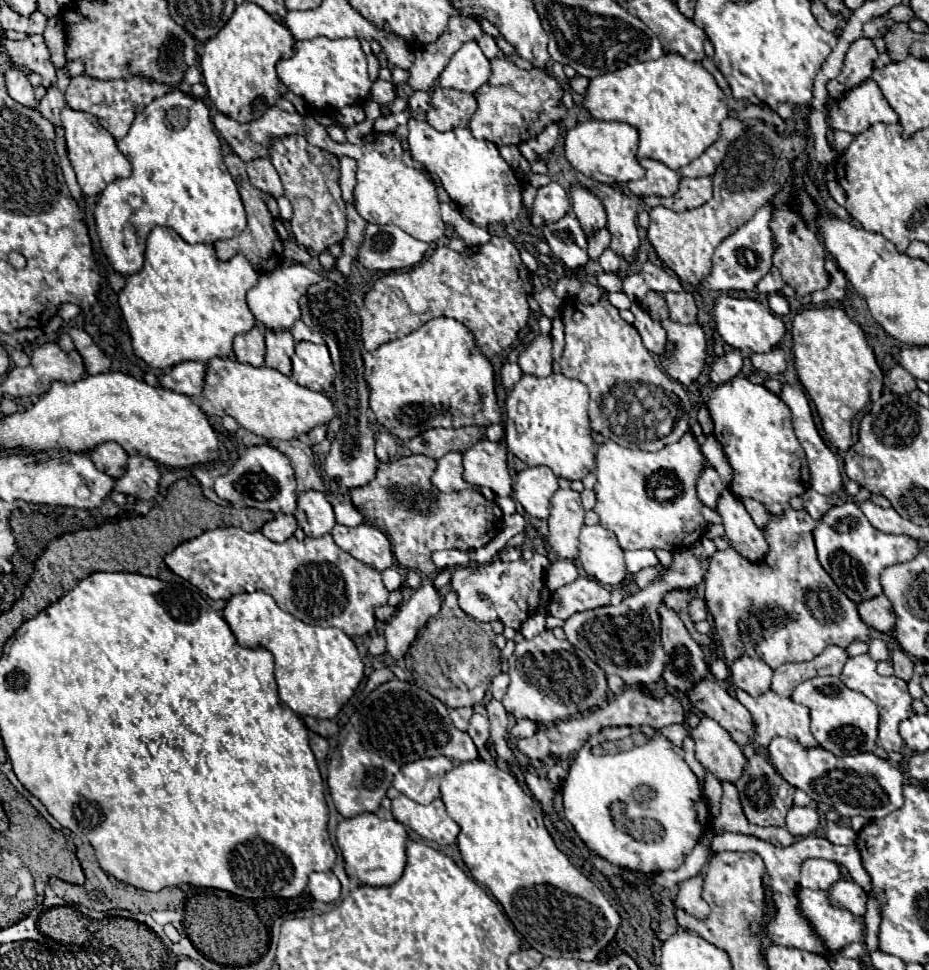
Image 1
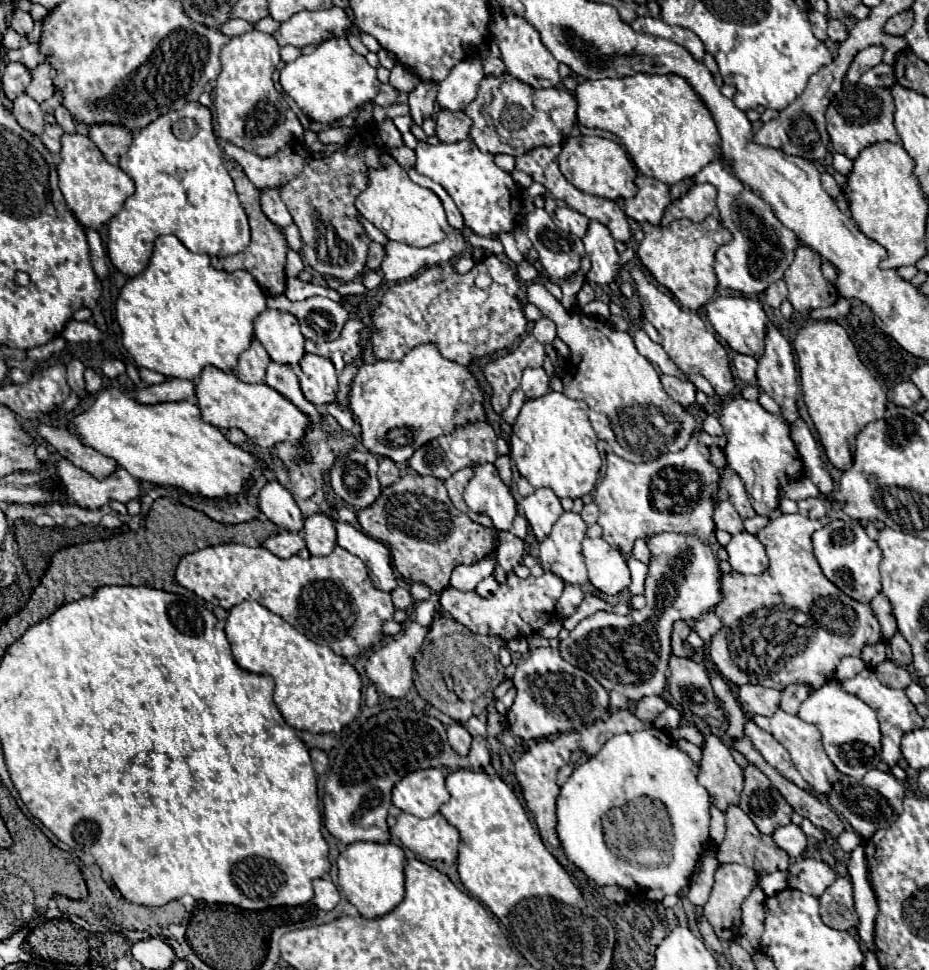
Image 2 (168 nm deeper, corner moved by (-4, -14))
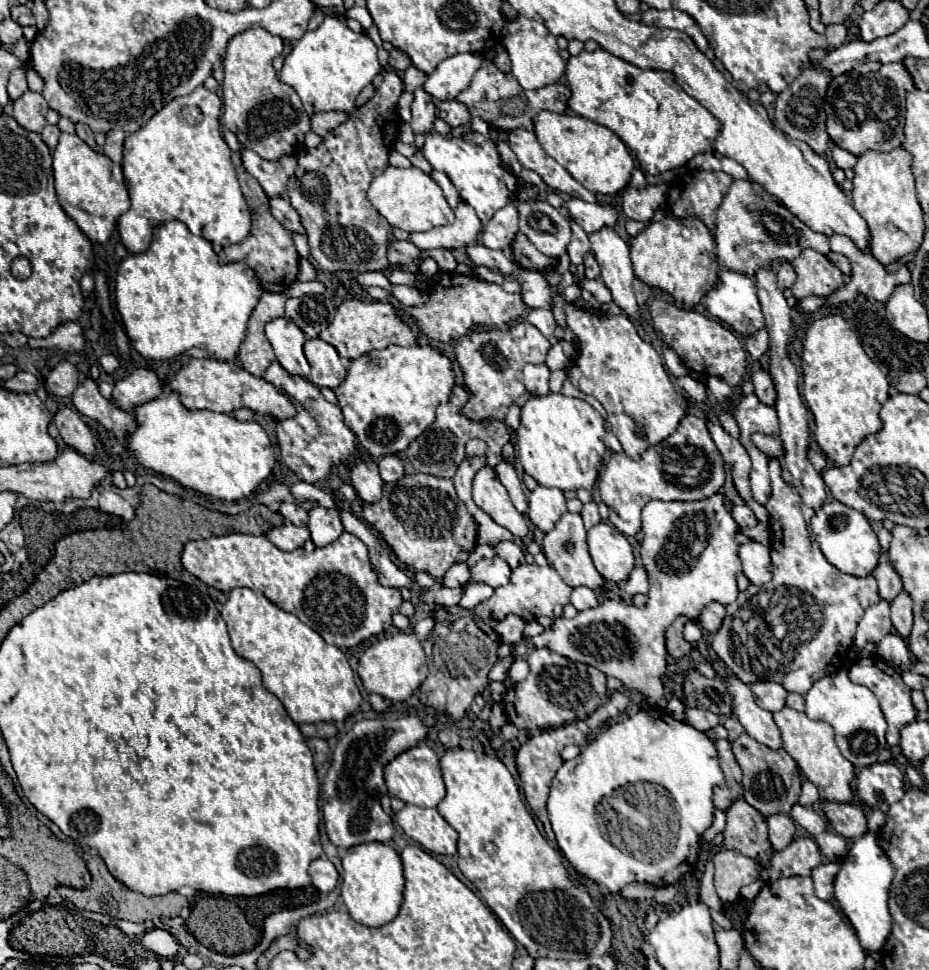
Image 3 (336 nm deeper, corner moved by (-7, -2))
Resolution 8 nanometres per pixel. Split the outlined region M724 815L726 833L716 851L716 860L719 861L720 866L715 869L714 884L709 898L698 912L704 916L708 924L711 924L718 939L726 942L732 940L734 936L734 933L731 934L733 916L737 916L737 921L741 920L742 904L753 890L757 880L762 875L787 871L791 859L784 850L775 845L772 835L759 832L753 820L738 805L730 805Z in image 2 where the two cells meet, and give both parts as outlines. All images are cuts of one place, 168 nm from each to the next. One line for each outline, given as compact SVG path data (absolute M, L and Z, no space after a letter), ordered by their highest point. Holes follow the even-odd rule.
M730 805L724 815L726 818L726 833L723 842L718 844L716 851L716 860L719 861L720 865L723 863L736 863L747 866L747 868L755 872L757 880L762 875L787 871L791 859L784 850L775 845L772 835L764 835L759 832L753 820L738 805Z
M723 863L715 869L714 884L699 914L711 924L718 939L732 940L733 916L742 917L742 904L757 882L754 871L736 863Z

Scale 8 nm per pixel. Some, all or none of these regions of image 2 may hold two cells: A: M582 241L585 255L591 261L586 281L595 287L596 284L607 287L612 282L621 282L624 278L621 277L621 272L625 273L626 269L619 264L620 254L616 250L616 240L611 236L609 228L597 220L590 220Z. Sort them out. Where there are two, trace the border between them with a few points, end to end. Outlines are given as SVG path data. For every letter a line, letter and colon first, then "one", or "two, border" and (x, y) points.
A: one

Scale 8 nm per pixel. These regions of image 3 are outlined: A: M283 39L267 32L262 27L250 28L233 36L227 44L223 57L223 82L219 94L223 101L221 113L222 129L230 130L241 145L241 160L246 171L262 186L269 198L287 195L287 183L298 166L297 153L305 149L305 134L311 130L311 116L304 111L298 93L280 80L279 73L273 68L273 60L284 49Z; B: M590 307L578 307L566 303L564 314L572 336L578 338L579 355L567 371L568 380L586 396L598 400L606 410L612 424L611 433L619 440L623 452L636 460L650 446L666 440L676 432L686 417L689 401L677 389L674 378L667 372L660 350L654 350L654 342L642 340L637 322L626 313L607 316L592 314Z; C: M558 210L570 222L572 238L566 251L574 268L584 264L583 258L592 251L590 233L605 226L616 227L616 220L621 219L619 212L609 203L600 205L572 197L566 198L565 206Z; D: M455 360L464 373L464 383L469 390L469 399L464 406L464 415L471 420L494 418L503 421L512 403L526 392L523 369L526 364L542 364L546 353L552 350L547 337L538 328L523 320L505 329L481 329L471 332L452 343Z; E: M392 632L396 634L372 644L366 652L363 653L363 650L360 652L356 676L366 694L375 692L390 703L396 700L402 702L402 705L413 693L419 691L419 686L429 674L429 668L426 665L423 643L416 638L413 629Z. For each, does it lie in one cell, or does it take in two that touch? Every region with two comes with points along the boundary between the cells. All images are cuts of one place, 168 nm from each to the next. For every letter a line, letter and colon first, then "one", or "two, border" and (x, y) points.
A: two, border (241, 147), (249, 147), (265, 159), (278, 159), (283, 154), (295, 154)
B: one
C: two, border (565, 206), (569, 216), (588, 235)
D: one
E: one

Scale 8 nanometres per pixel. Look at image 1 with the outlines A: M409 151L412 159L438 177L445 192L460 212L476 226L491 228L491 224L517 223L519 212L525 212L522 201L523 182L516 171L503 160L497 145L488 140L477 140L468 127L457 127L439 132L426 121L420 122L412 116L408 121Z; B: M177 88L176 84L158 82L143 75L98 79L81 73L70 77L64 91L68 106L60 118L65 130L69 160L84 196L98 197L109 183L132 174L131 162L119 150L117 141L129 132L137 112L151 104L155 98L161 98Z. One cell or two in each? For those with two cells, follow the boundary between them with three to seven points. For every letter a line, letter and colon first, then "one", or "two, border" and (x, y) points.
A: one
B: two, border (68, 107), (87, 111), (118, 140)

